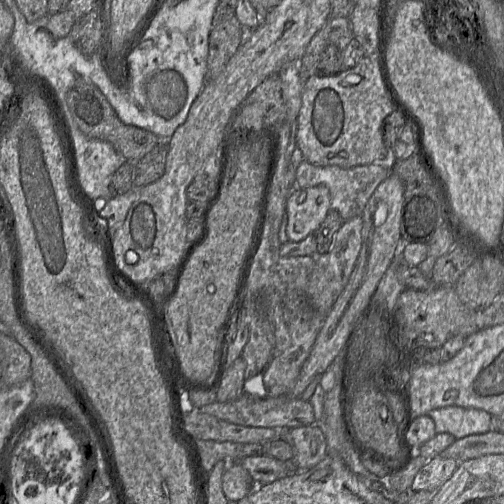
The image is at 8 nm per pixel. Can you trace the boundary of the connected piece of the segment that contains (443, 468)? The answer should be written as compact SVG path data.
M435 457L415 475L412 491L437 491L455 472L458 463L450 458Z

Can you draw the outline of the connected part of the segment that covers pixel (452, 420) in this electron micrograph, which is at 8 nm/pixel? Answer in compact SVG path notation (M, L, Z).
M447 406L431 410L427 413L427 416L433 419L437 433L448 433L456 439L491 431L492 415L482 409Z

